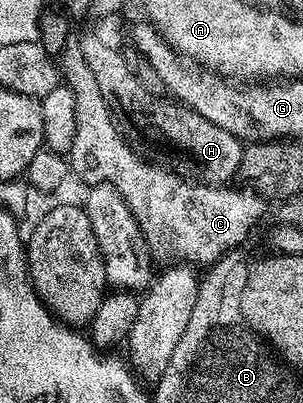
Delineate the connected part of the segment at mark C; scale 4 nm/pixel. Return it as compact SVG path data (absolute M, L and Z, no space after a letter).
M82 59L74 60L68 63L67 69L65 65L66 84L70 85L77 99L77 136L69 154L74 176L76 173L86 183L107 181L121 191L156 262L210 267L243 244L264 220L264 198L243 187L227 189L231 187L208 185L195 179L186 181L159 165L150 165L117 124L115 114L101 95L101 87L97 87L97 79L93 79L93 71L89 71Z

